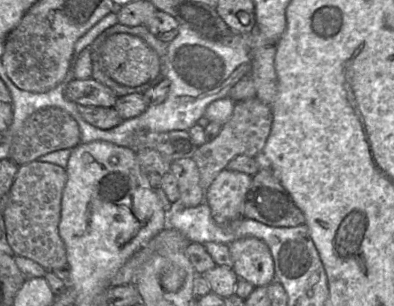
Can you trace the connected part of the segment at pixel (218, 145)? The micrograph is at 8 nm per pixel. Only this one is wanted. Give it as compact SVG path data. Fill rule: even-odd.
M256 96L235 102L232 115L230 119L222 125L218 136L214 140L205 142L202 146L199 146L192 156L192 159L194 160L199 171L200 185L204 193L204 200L206 191L216 176L226 168L229 161L239 155L245 155L254 158L258 153L262 152L269 136L272 122L273 115L271 111L271 105L264 104Z

